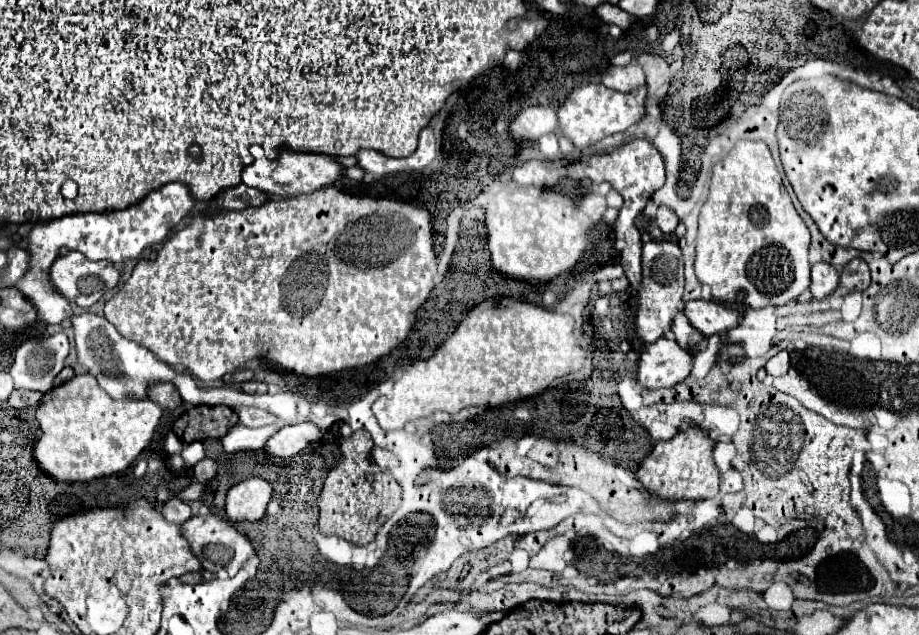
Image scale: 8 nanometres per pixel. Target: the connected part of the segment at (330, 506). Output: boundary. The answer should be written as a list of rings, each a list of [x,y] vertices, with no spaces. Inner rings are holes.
[[[364,430],[354,432],[350,438],[342,440],[342,444],[340,444],[342,454],[338,458],[338,464],[328,472],[322,494],[320,494],[320,502],[318,502],[318,506],[320,506],[318,526],[320,526],[322,534],[326,534],[326,536],[336,534],[356,546],[364,546],[376,538],[378,528],[398,510],[398,506],[402,502],[402,486],[394,480],[394,476],[390,472],[380,470],[380,466],[372,460],[372,448],[374,448],[374,442],[372,442],[370,434]]]

